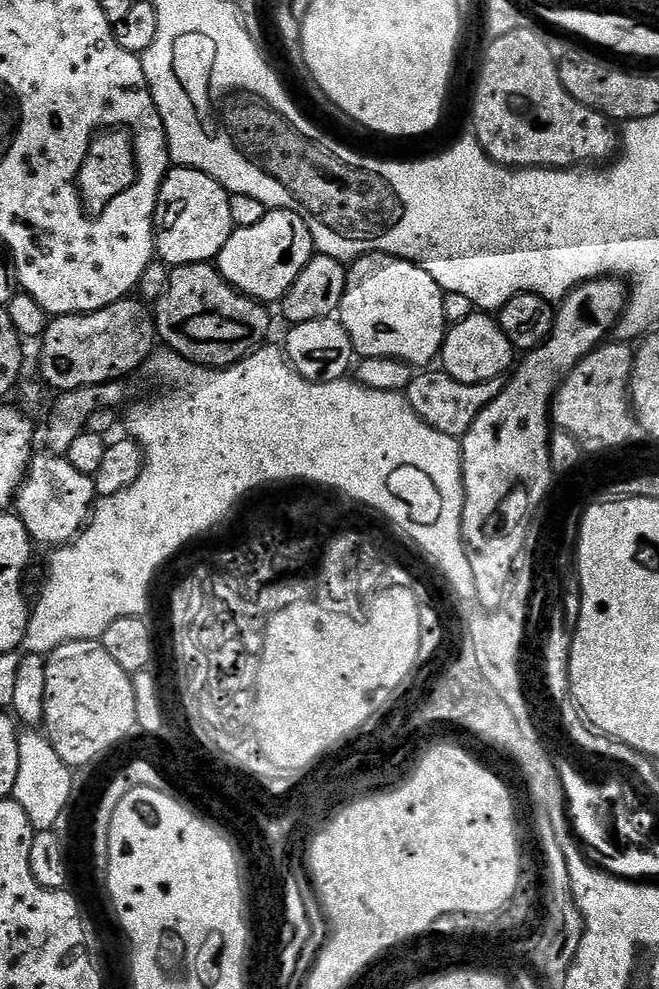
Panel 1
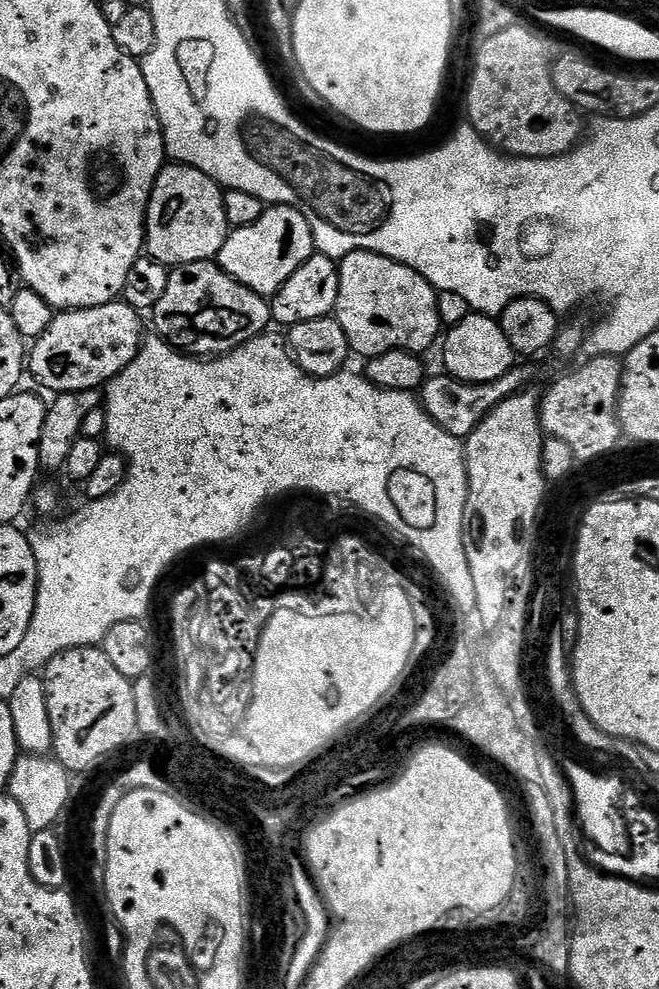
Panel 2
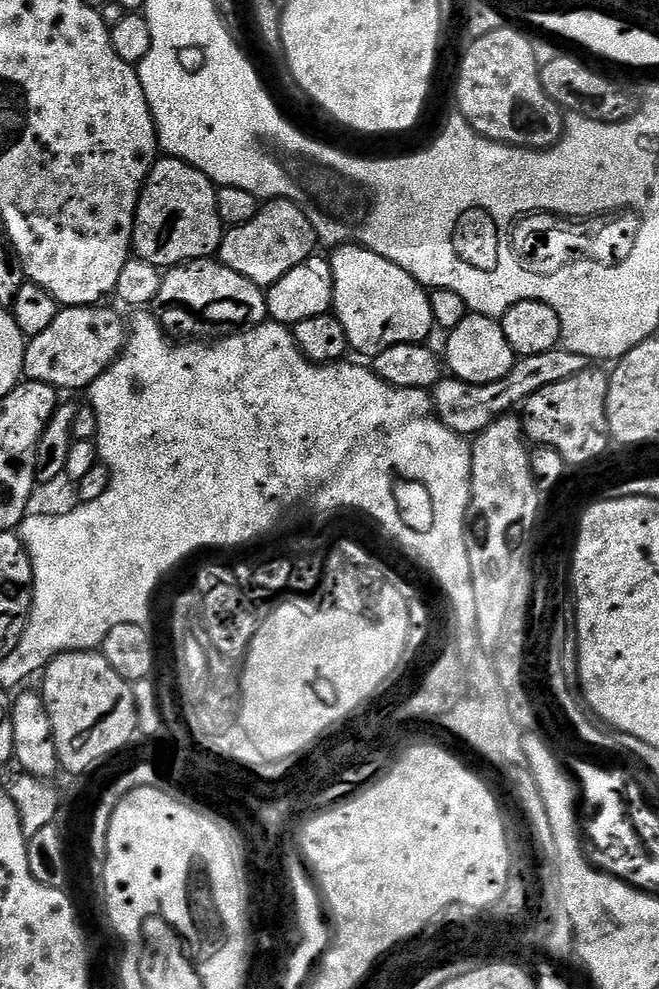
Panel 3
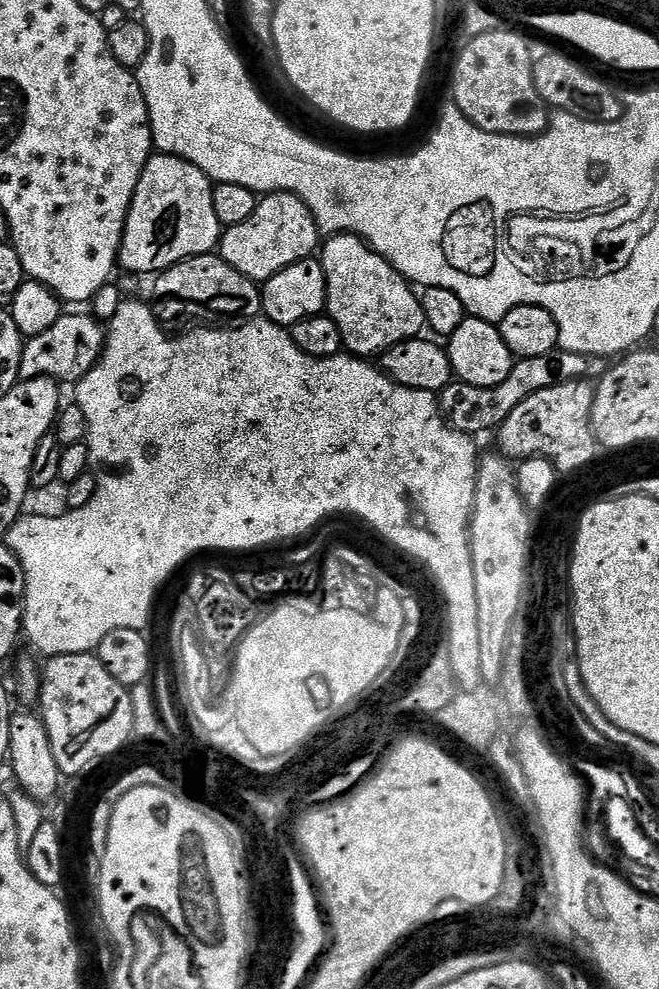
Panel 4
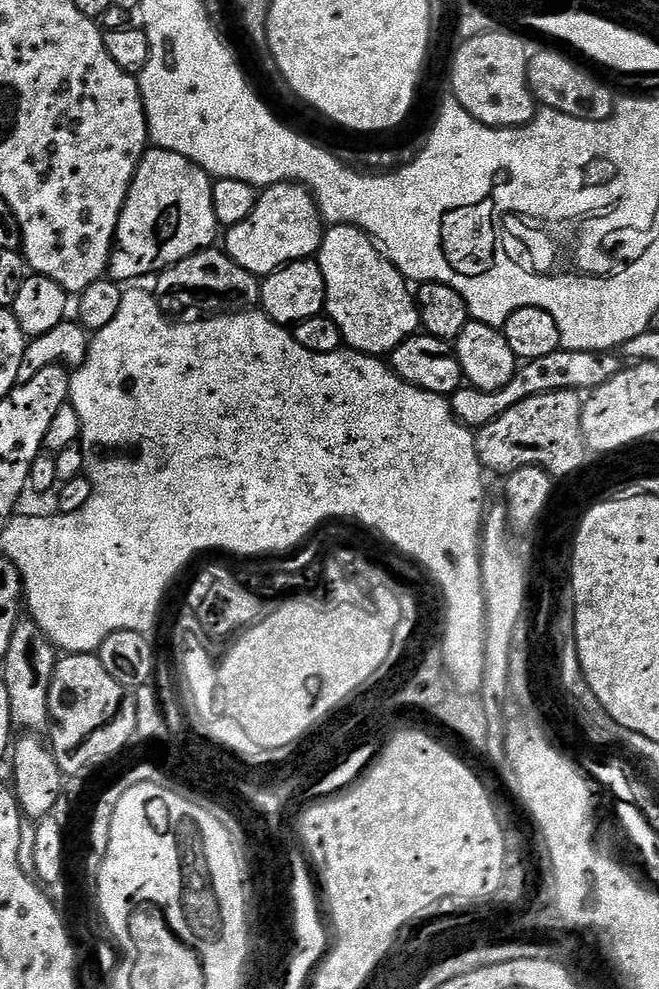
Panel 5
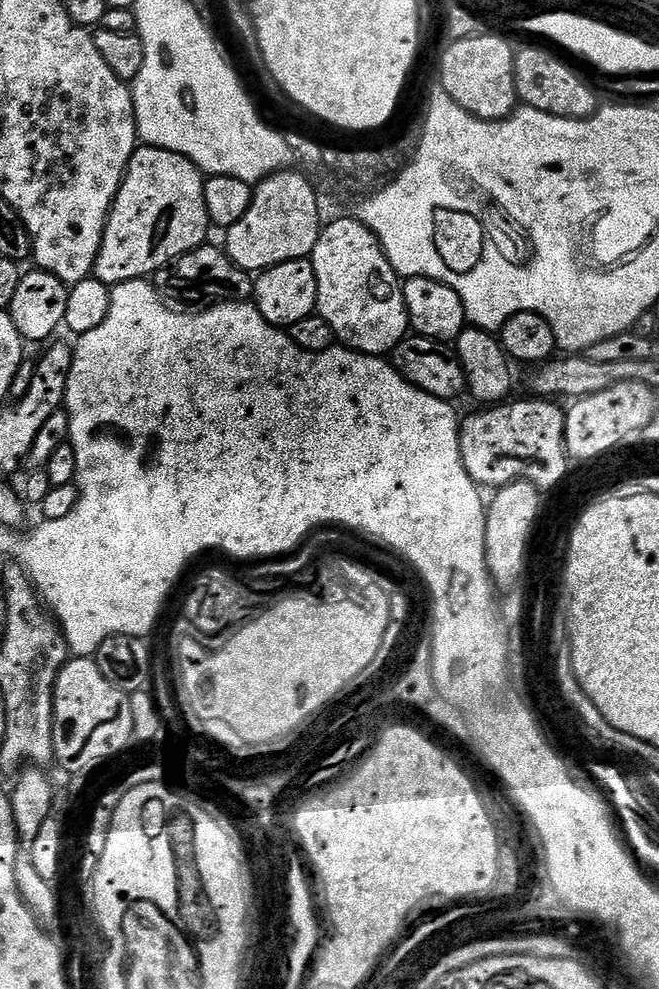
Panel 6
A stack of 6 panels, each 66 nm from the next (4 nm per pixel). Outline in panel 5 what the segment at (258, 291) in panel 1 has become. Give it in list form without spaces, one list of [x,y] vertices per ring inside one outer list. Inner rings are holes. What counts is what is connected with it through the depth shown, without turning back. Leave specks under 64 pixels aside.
[[[271,184],[257,195],[250,218],[227,229],[226,251],[231,260],[242,266],[242,270],[263,278],[287,264],[313,259],[319,253],[325,231],[320,207],[303,184]]]

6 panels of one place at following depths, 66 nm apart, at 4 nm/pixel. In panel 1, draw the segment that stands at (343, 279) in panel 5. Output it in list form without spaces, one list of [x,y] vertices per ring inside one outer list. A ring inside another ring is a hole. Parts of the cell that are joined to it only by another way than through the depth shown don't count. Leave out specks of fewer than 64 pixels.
[[[370,252],[359,256],[357,260],[351,261],[350,267],[347,269],[348,277],[346,278],[346,286],[342,294],[342,302],[338,309],[338,319],[341,326],[346,330],[346,334],[350,334],[350,342],[357,357],[363,358],[369,356],[370,358],[394,358],[401,360],[413,366],[428,366],[433,359],[434,361],[439,357],[440,349],[444,346],[444,337],[446,329],[449,327],[446,314],[442,310],[442,302],[444,301],[445,291],[438,286],[438,282],[434,282],[434,278],[430,278],[430,274],[426,274],[426,270],[422,270],[414,262],[403,260],[397,256],[388,256],[385,252]]]

